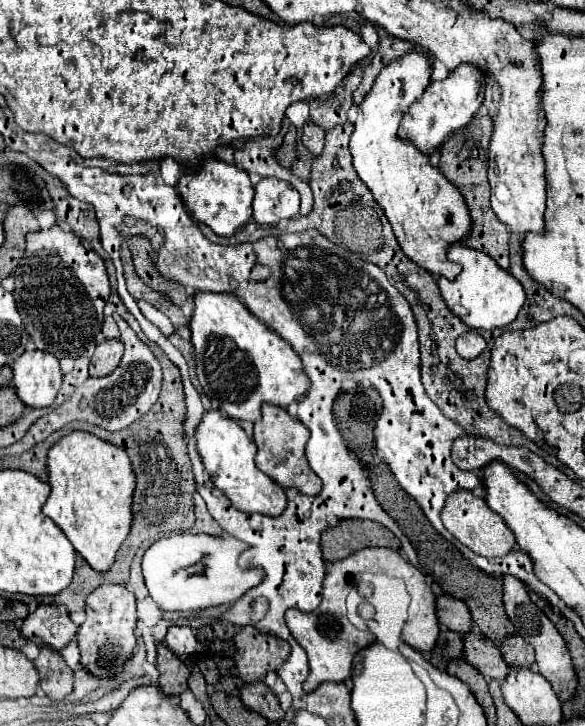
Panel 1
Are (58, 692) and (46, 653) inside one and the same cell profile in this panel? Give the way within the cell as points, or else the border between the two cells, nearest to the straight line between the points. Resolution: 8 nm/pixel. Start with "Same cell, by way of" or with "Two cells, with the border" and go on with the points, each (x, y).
Same cell, by way of (57, 688), (53, 660)

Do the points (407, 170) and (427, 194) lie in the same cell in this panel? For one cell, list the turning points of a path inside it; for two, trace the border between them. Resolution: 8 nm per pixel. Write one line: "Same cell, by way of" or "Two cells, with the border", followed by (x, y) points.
Same cell, by way of (428, 192)

